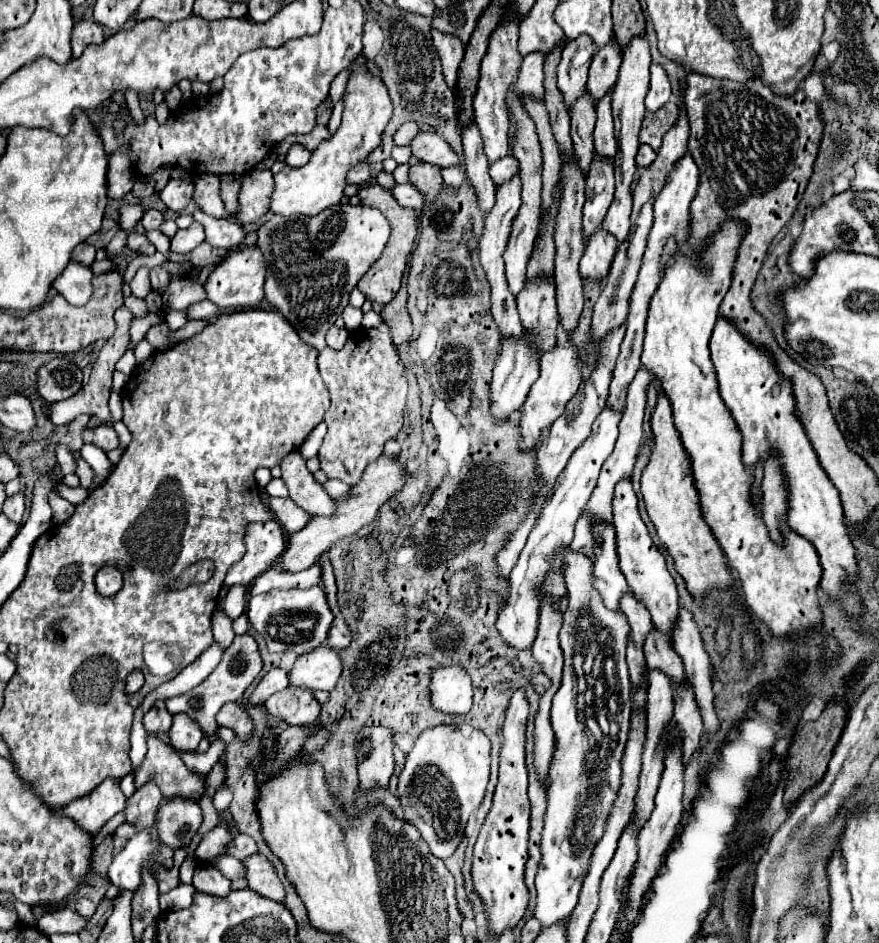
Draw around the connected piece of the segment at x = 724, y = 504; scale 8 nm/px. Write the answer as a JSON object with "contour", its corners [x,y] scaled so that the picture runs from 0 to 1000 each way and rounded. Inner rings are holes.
{"contour":[[[844,235],[821,238],[801,265],[803,286],[790,284],[787,269],[769,274],[762,286],[758,286],[739,318],[730,388],[746,399],[765,428],[769,456],[787,490],[799,547],[826,585],[830,600],[840,604],[853,647],[865,653],[881,674],[894,674],[899,668],[931,668],[935,664],[928,628],[935,611],[931,585],[917,571],[903,566],[894,551],[885,556],[890,575],[885,577],[876,571],[867,541],[856,528],[858,505],[844,492],[844,458],[819,422],[815,392],[805,371],[805,361],[817,339],[819,320],[833,297],[835,271],[846,246],[849,240]]]}

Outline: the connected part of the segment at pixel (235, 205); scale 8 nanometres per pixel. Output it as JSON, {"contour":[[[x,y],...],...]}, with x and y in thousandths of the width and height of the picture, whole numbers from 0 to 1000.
{"contour":[[[253,187],[250,193],[253,193],[250,208],[253,208],[253,214],[257,218],[257,225],[262,225],[262,229],[268,229],[273,223],[273,214],[271,214],[271,204],[275,197],[273,189],[271,187]]]}

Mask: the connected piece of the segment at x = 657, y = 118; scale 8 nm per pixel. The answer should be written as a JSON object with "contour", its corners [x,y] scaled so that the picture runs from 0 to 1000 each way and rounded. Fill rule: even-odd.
{"contour":[[[760,108],[746,121],[735,119],[733,129],[730,129],[730,138],[728,138],[728,151],[742,155],[749,161],[755,142],[765,136],[765,131],[769,127],[771,127],[771,110],[767,110],[767,108]]]}

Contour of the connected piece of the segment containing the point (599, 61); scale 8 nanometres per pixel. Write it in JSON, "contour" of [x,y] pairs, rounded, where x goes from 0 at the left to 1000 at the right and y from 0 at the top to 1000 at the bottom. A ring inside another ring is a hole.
{"contour":[[[692,45],[685,53],[676,57],[676,64],[671,68],[671,81],[669,81],[669,100],[678,108],[683,108],[692,98],[699,95],[699,87],[703,85],[703,70],[708,66],[705,51],[701,45]]]}

